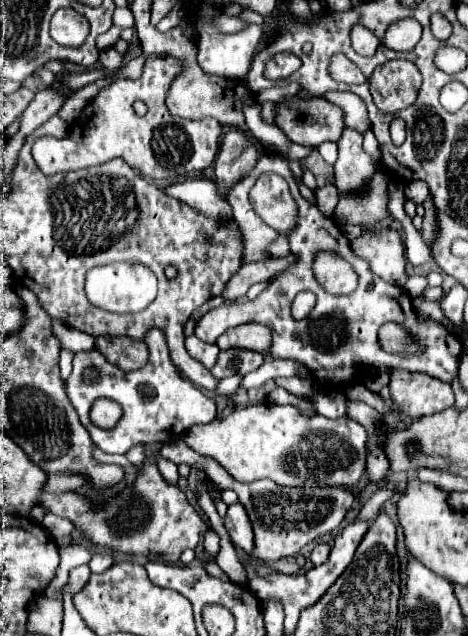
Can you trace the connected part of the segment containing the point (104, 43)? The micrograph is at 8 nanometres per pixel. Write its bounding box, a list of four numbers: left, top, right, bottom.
[96,27,120,51]

